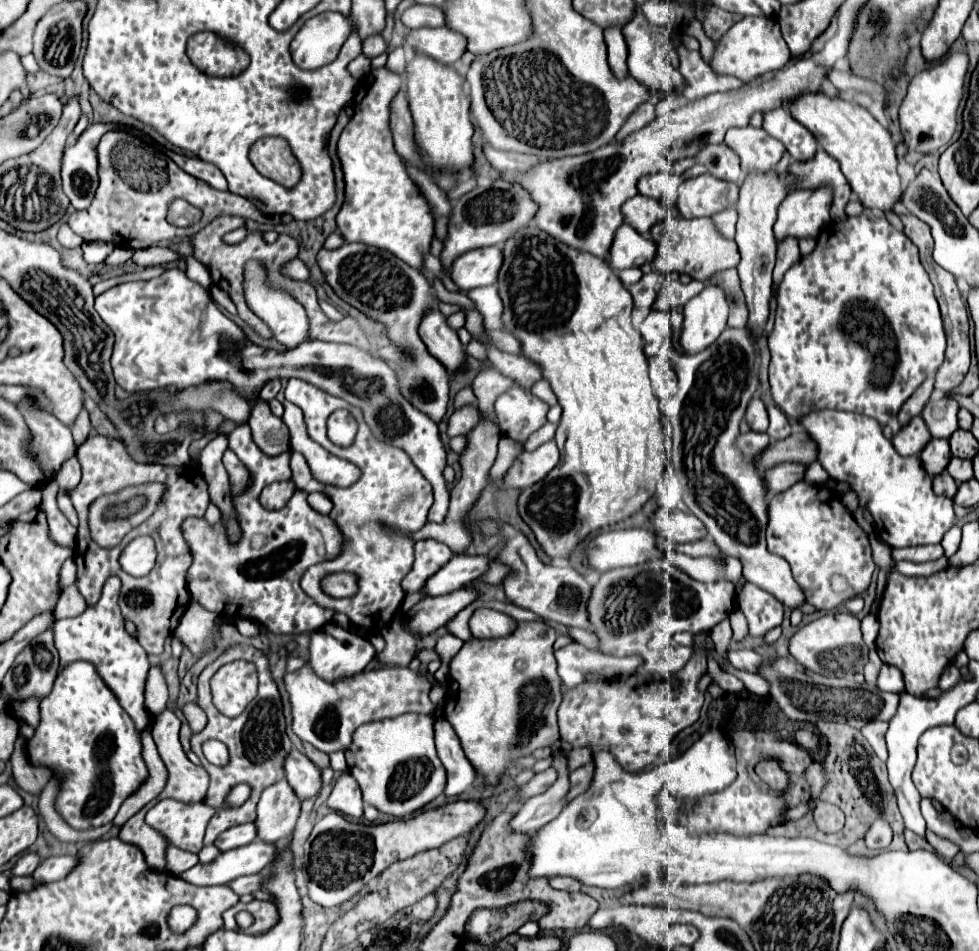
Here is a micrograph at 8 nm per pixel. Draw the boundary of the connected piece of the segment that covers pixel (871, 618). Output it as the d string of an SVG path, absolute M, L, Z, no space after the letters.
M876 614L864 616L864 620L862 620L862 632L864 632L864 640L866 640L866 644L870 648L874 648L874 640L878 636L878 628L880 628L880 624L878 624Z

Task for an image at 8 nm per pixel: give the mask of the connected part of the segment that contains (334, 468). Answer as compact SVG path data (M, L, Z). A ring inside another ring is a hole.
M284 410L282 422L290 430L290 450L296 450L306 458L308 468L318 482L338 488L348 488L360 478L361 471L358 467L350 464L348 460L332 456L308 438L300 410L292 414L286 414Z

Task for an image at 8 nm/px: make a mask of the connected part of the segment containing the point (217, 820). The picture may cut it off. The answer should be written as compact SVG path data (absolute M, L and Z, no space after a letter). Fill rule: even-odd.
M236 644L232 648L228 648L216 662L212 662L198 678L198 706L206 712L208 722L204 726L204 730L192 734L192 750L196 752L196 756L200 758L204 770L210 774L210 786L204 798L206 806L214 806L216 814L210 818L208 826L206 826L206 834L204 834L204 844L212 844L216 840L216 836L232 826L244 824L244 822L252 822L254 820L254 812L256 812L256 800L260 798L260 792L272 784L276 784L278 780L284 778L284 756L288 756L288 752L292 750L292 742L286 736L286 724L284 724L284 716L282 716L282 700L278 694L278 688L270 676L270 668L268 668L268 658L252 648L252 646L242 646ZM234 660L246 660L252 662L258 670L258 682L260 682L260 690L258 696L248 704L248 708L244 710L244 714L236 716L236 718L226 718L224 714L220 714L214 704L212 704L212 693L210 688L210 680L212 674L216 672L216 666L224 666L224 662L234 662ZM204 740L220 740L226 744L230 760L226 766L214 766L210 762L206 762L204 754L202 754L202 742ZM238 782L246 782L252 788L250 798L240 806L240 808L222 808L222 802L226 798L226 794L230 792L230 788Z

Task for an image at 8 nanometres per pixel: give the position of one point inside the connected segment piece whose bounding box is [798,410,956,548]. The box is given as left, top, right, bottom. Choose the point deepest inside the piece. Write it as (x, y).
(895, 489)

